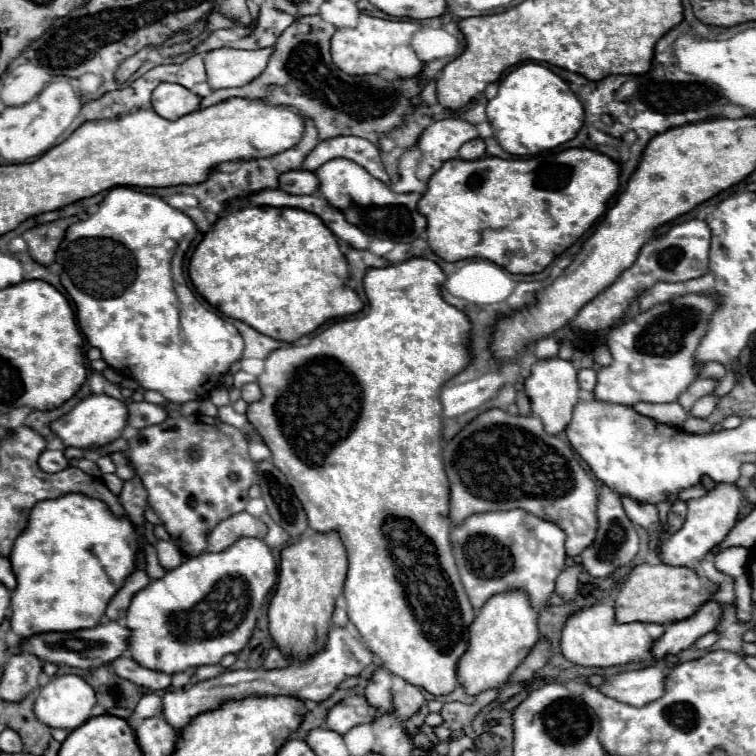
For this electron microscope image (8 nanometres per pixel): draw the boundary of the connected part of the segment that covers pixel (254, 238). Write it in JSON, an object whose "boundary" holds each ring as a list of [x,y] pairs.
{"boundary":[[[245,206],[217,218],[189,264],[197,292],[211,306],[285,342],[311,334],[329,318],[351,316],[363,308],[347,286],[347,272],[347,260],[321,218],[301,208],[271,206]]]}

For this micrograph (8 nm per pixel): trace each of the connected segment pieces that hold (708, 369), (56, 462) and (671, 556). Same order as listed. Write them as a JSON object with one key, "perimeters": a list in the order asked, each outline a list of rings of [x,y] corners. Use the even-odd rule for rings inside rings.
{"perimeters":[[[[710,362],[704,365],[697,378],[715,378],[722,380],[727,375],[726,368],[719,363]]],[[[45,450],[39,456],[39,468],[43,472],[61,472],[69,466],[69,460],[63,456],[61,450]]],[[[719,482],[705,496],[689,500],[687,502],[689,514],[687,514],[687,520],[685,520],[683,528],[679,532],[675,532],[673,536],[663,540],[661,560],[665,564],[671,564],[671,566],[689,566],[689,568],[693,568],[695,562],[705,558],[729,534],[729,530],[735,526],[741,502],[743,502],[743,490],[737,484],[729,484],[729,482]]]]}

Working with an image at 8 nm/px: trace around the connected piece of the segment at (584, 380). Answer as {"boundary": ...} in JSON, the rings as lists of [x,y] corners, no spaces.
{"boundary":[[[583,368],[577,372],[577,380],[579,380],[579,386],[587,392],[591,392],[595,388],[595,382],[597,382],[597,374],[591,370],[591,368]]]}

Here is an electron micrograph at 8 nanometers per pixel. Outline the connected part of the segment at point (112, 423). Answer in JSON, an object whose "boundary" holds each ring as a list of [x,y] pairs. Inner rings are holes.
{"boundary":[[[91,394],[83,398],[71,412],[55,420],[51,424],[51,430],[65,442],[65,446],[91,450],[91,448],[107,446],[113,440],[117,440],[125,426],[127,426],[127,406],[121,400],[111,398],[107,394]]]}

